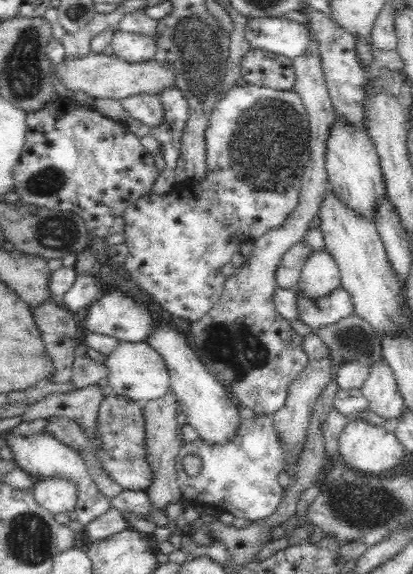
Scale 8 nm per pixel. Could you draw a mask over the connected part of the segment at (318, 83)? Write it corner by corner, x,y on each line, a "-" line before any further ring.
312,35
310,49
305,55
299,55
292,59
295,71
295,85
292,87
301,98
308,115
308,128
310,131
309,156
310,162
303,171
302,186
298,197
295,211
287,218
287,221
278,228
270,229
253,241
251,255
246,257
242,267
236,268
234,277
226,279
223,293
219,301
209,309
209,313
199,321
191,322
191,343
197,349
200,360
203,361
209,372
219,380
225,387
235,395
239,403
245,408
251,408
257,414
272,414
283,407
288,385
296,378
303,366
310,360
307,354
300,348
302,337
289,326
287,319
281,317
275,311
272,297
277,288
275,286
275,266
279,258
292,245
302,240
305,232
310,229
311,220
315,217
322,193
329,187
328,175
325,169
325,141
327,141
335,111
328,94
327,83
324,79
323,67
320,62
319,44
317,37

